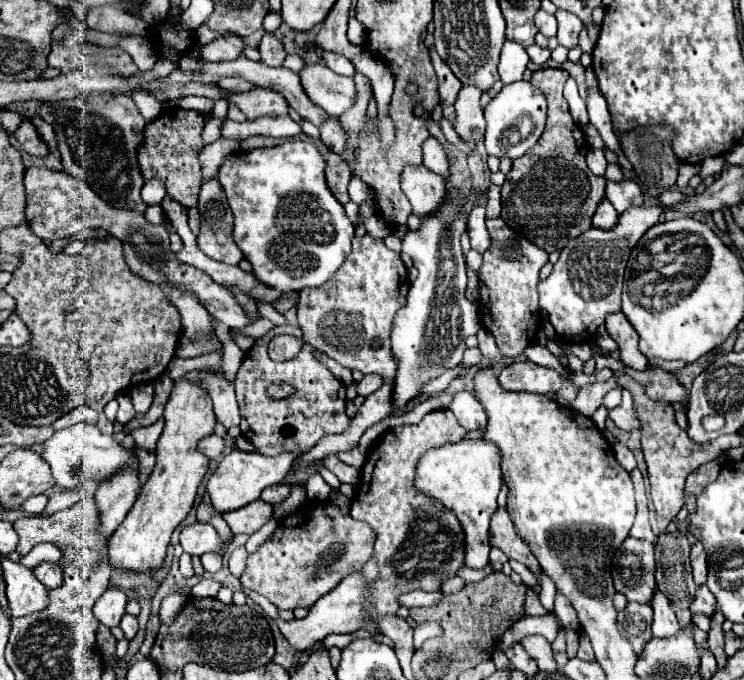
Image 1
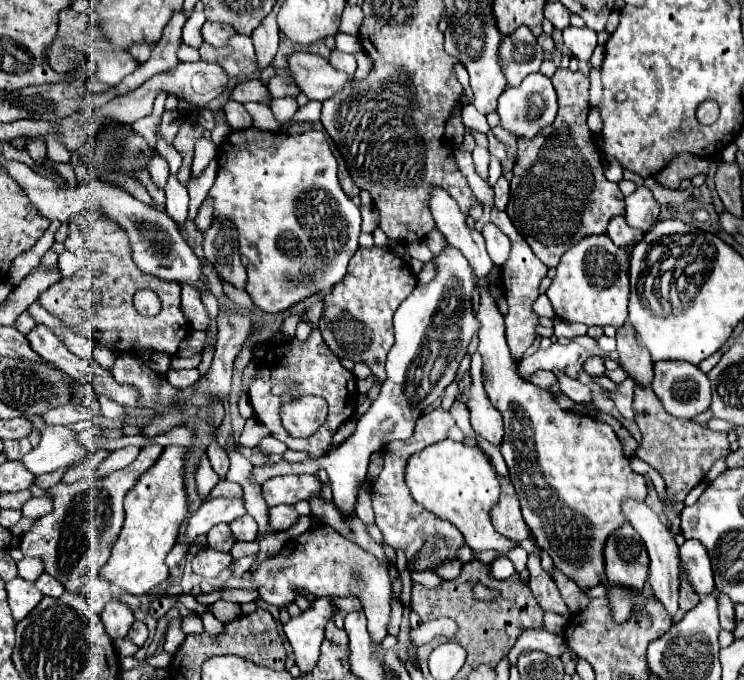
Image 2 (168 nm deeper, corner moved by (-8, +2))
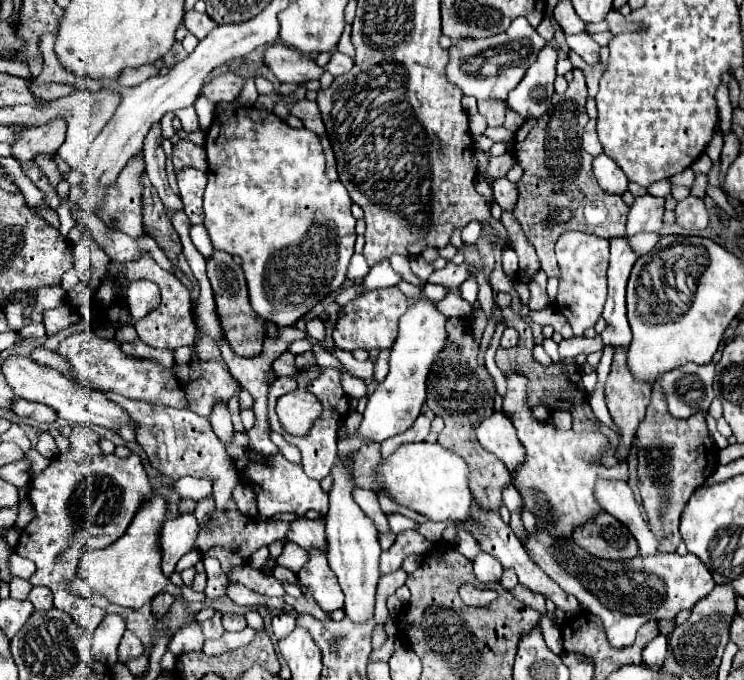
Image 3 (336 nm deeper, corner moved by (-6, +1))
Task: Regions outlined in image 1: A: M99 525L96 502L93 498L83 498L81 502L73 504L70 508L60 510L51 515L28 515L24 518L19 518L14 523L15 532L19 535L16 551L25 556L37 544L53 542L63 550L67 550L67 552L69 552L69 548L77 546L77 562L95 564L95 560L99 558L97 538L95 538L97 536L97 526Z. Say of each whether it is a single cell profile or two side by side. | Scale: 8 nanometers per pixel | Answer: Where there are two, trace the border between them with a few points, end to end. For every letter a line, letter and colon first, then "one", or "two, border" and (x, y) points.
A: one

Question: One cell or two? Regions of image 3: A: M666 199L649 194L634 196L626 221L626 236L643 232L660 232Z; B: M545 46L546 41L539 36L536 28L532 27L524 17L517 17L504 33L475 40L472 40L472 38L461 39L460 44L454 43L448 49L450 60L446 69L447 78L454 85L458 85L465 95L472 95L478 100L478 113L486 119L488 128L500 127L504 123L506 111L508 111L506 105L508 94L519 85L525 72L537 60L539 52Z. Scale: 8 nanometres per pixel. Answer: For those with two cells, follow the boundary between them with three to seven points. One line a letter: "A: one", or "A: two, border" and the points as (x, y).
A: one
B: two, border (478, 100), (493, 97), (502, 99), (505, 102)

